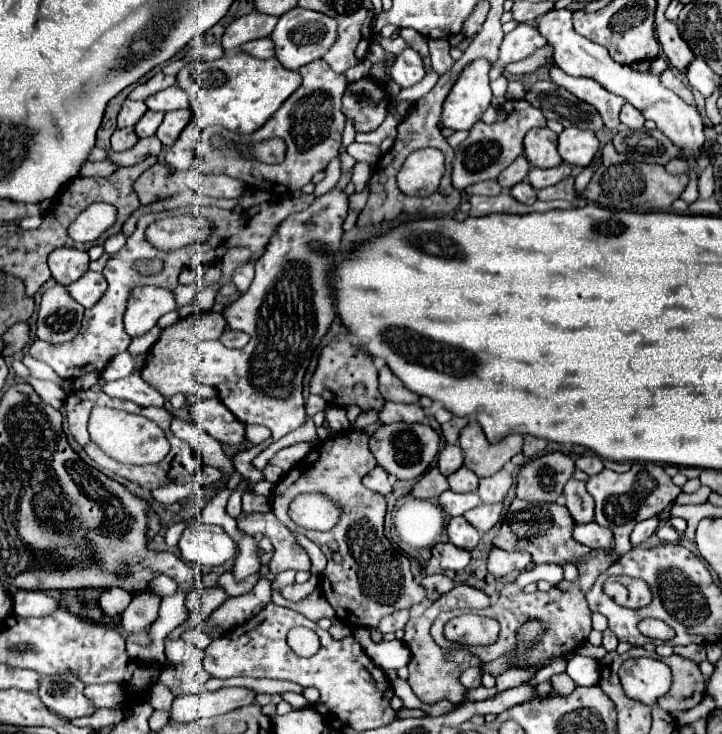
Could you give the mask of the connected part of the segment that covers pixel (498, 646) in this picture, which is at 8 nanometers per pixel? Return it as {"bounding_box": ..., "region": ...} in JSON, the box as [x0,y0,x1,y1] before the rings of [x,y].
{"bounding_box":[475,550,619,666],"region":[[[603,550],[603,552],[595,552],[595,554],[589,554],[587,558],[579,560],[577,562],[577,570],[579,570],[579,578],[575,582],[567,582],[567,580],[561,580],[559,584],[551,586],[549,591],[542,592],[537,590],[533,594],[525,594],[525,592],[519,592],[519,594],[513,594],[513,596],[507,596],[507,598],[499,598],[493,606],[489,606],[487,610],[483,610],[481,614],[483,616],[491,616],[495,618],[499,624],[501,624],[501,632],[499,632],[499,638],[495,644],[489,644],[489,646],[479,646],[475,648],[475,656],[481,658],[481,662],[491,662],[495,658],[499,658],[501,654],[507,654],[507,652],[513,652],[515,646],[517,646],[517,628],[531,620],[531,618],[539,618],[539,620],[549,620],[549,632],[545,632],[545,636],[527,652],[525,658],[519,658],[517,660],[517,666],[531,666],[531,664],[537,664],[537,662],[551,662],[563,654],[571,654],[573,652],[573,646],[581,644],[587,640],[589,632],[593,630],[591,628],[591,610],[587,608],[587,602],[585,602],[585,592],[591,588],[593,580],[605,572],[611,564],[615,564],[619,560],[619,556],[613,552],[613,550]]]}

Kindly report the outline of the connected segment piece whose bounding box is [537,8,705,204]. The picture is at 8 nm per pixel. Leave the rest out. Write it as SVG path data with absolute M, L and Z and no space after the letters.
M563 8L563 10L551 10L547 12L541 20L539 20L539 32L547 38L549 44L553 44L555 52L553 52L553 60L555 64L559 64L561 70L565 70L567 74L571 76L589 76L593 80L597 80L603 88L607 88L609 92L613 94L619 94L623 96L629 104L633 104L647 120L653 120L657 124L657 128L671 140L675 142L677 146L683 148L683 154L689 158L689 178L691 182L687 184L687 188L683 190L681 194L681 200L685 200L687 204L695 202L699 198L697 194L697 172L695 172L695 154L699 152L699 148L703 146L703 120L697 112L695 106L689 106L683 98L679 98L675 92L667 90L661 82L659 82L659 72L667 70L667 62L663 58L655 58L651 62L651 72L647 74L639 74L639 72L633 72L629 66L623 66L623 64L617 64L611 60L609 52L587 40L585 36L577 34L573 30L573 24L571 24L571 10L569 8Z

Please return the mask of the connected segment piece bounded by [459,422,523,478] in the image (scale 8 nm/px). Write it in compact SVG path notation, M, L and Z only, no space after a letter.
M469 422L461 432L459 446L465 454L465 466L479 478L485 478L501 470L515 454L521 452L523 436L509 434L499 444L489 444L481 426L477 422Z

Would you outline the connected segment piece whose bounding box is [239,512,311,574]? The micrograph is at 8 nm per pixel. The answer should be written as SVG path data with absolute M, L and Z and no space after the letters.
M257 512L257 514L241 514L239 528L249 532L263 532L273 542L275 554L269 560L271 572L285 572L285 570L309 570L311 560L301 546L293 542L289 528L285 528L273 512Z

